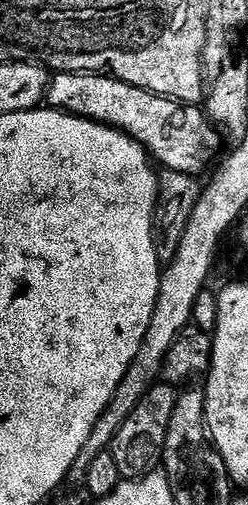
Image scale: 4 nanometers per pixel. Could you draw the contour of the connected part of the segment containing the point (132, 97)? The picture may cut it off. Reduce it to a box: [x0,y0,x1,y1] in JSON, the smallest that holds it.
[46,73,222,175]

